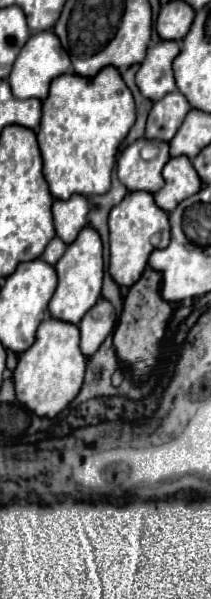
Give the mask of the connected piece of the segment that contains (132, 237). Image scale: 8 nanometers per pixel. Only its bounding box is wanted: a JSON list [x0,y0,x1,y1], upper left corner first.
[109,192,171,286]

